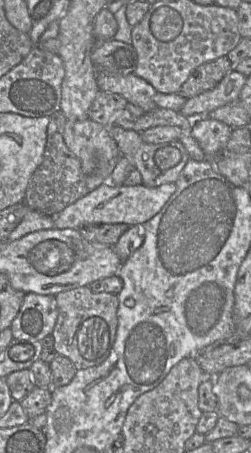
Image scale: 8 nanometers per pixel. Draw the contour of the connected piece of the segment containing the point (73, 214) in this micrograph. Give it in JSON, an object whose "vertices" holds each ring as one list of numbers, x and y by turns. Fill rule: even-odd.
{"vertices":[[103,183,55,215,54,228,80,229,85,225,108,223,141,225,161,211,175,190,176,183,165,183,157,187,147,187,143,184,115,186,111,183]]}

